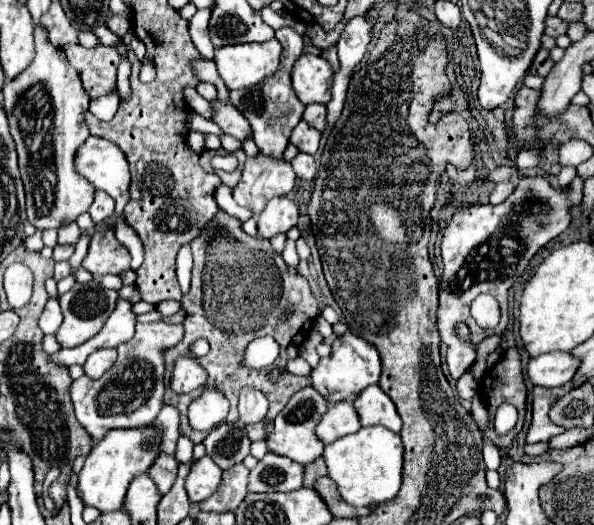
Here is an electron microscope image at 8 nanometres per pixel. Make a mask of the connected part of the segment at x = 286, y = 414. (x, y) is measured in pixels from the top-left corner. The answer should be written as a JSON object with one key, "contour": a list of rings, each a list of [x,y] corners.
{"contour":[[[312,386],[296,392],[296,396],[292,396],[292,400],[284,406],[284,410],[274,420],[272,434],[268,434],[268,440],[266,440],[268,452],[286,456],[290,460],[296,460],[298,464],[310,464],[312,460],[316,460],[318,456],[322,456],[324,446],[314,436],[316,434],[314,428],[320,422],[320,418],[324,416],[326,408],[328,408],[328,402]]]}

